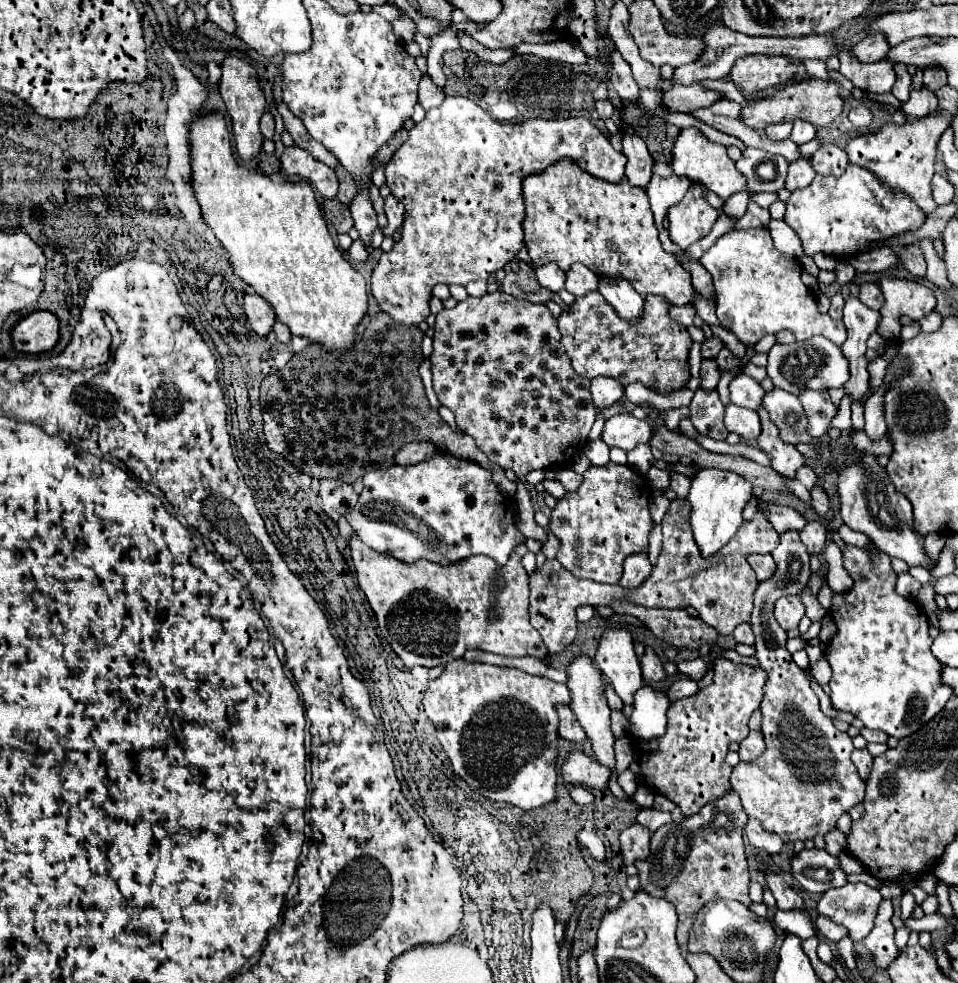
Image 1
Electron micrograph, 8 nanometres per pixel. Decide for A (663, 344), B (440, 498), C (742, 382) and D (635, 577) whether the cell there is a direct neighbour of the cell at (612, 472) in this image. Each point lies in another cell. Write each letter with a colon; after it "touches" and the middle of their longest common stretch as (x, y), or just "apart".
A: apart
B: apart
C: apart
D: touches (625, 559)

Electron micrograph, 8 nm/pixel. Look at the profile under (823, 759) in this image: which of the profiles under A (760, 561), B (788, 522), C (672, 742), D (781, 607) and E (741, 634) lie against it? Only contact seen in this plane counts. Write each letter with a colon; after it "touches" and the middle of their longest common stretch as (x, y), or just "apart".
A: touches (774, 572)
B: touches (789, 529)
C: touches (765, 685)
D: touches (773, 609)
E: touches (753, 632)

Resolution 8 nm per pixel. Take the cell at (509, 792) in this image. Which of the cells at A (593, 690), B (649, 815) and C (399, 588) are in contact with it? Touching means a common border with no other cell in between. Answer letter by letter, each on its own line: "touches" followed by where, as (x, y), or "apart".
A: touches (568, 691)
B: apart
C: touches (454, 658)

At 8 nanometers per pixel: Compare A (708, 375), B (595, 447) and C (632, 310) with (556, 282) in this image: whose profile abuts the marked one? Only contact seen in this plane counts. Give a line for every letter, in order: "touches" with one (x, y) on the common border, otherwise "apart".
A: apart
B: apart
C: apart

